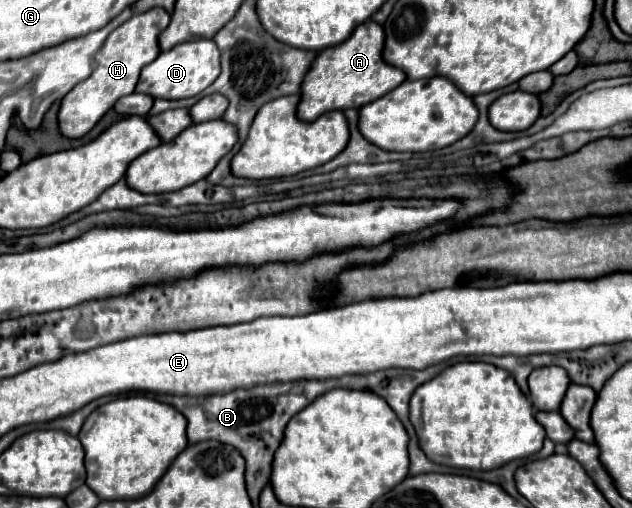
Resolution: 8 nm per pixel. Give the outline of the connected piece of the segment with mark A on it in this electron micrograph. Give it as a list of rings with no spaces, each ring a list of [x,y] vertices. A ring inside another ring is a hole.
[[[368,19],[354,29],[350,39],[336,47],[320,51],[310,67],[310,73],[304,77],[298,117],[302,121],[314,121],[322,113],[336,109],[360,109],[362,105],[368,105],[370,101],[376,101],[376,97],[384,97],[384,93],[390,93],[392,89],[402,85],[406,81],[406,75],[402,73],[402,69],[396,69],[382,59],[382,49],[384,29],[376,21]]]

